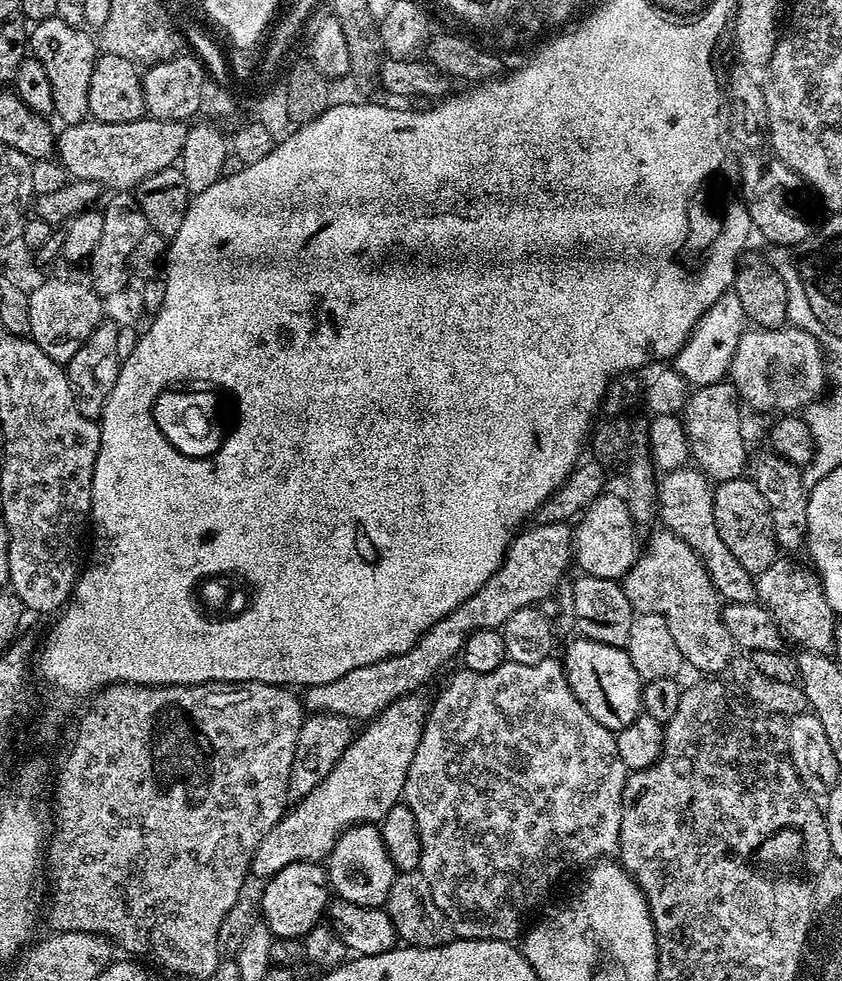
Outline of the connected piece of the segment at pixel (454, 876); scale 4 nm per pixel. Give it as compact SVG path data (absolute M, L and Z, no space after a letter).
M549 658L534 666L506 662L498 666L498 670L489 672L459 671L449 678L448 685L437 694L436 701L428 708L422 742L418 742L414 762L410 762L402 800L410 810L414 810L414 818L418 818L418 832L422 838L422 858L418 871L426 878L426 882L430 882L430 894L434 894L438 910L451 918L457 937L465 940L516 942L521 939L529 923L528 915L551 894L552 887L571 868L583 869L601 858L611 857L608 855L617 851L624 813L624 784L630 773L618 754L614 733L590 718L582 702L578 702L559 659Z

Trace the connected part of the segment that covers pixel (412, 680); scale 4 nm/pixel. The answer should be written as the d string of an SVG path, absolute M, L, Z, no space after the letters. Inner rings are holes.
M533 523L531 527L525 527L513 539L503 562L494 574L490 574L482 590L470 594L462 606L450 610L446 618L434 622L434 626L430 626L430 630L418 638L413 648L400 656L370 662L370 666L358 666L358 670L350 670L350 674L342 674L342 678L329 684L307 685L302 692L305 709L312 714L329 712L353 722L367 722L398 698L417 693L418 688L428 683L439 668L446 667L455 656L457 659L464 647L464 639L470 633L491 628L503 629L504 623L513 614L518 614L518 610L539 605L539 600L546 599L552 591L555 593L564 580L564 571L574 564L573 529L567 523Z

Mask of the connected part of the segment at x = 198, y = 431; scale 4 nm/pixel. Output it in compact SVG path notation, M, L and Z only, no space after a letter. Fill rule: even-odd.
M192 376L192 380L168 380L168 384L164 384L160 392L156 392L156 400L152 400L152 412L148 412L148 416L156 420L156 432L160 432L160 424L168 428L166 434L160 432L160 436L166 436L164 439L164 472L176 472L176 468L184 468L180 460L192 460L190 454L196 452L196 440L208 440L208 436L220 436L220 432L224 432L224 404L228 404L228 440L232 440L232 436L240 432L240 420L244 420L244 408L240 408L240 396L236 396L236 388L228 388L228 384L216 384L216 380L196 380L196 376ZM187 408L188 425L184 428L180 419L183 418ZM176 448L182 449L180 460L176 460L176 456L168 456L168 452L173 452Z

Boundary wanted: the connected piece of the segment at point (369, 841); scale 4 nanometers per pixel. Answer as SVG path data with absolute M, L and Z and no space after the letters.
M375 823L355 824L353 828L347 828L338 842L334 842L334 850L328 856L326 867L331 891L341 900L367 908L379 908L387 901L390 886L398 874Z

